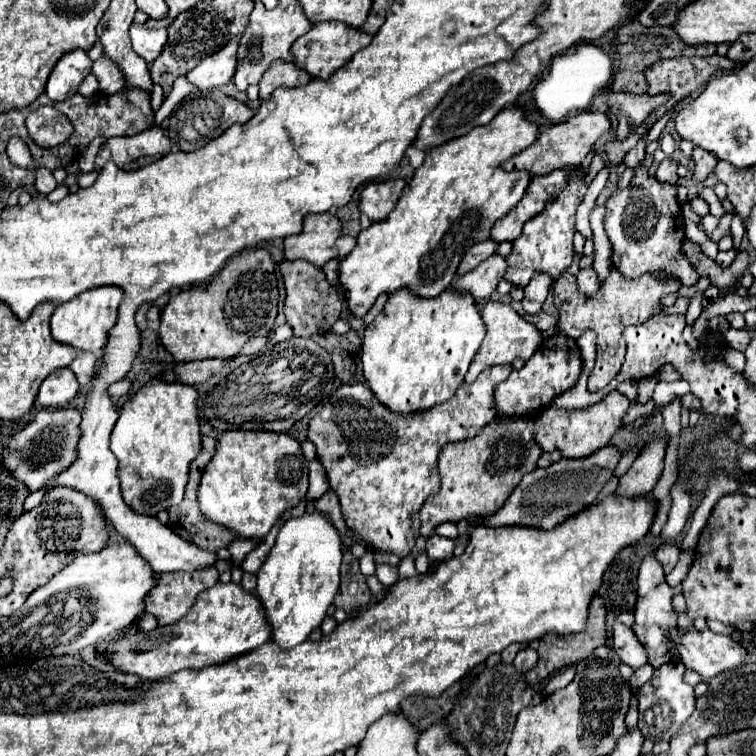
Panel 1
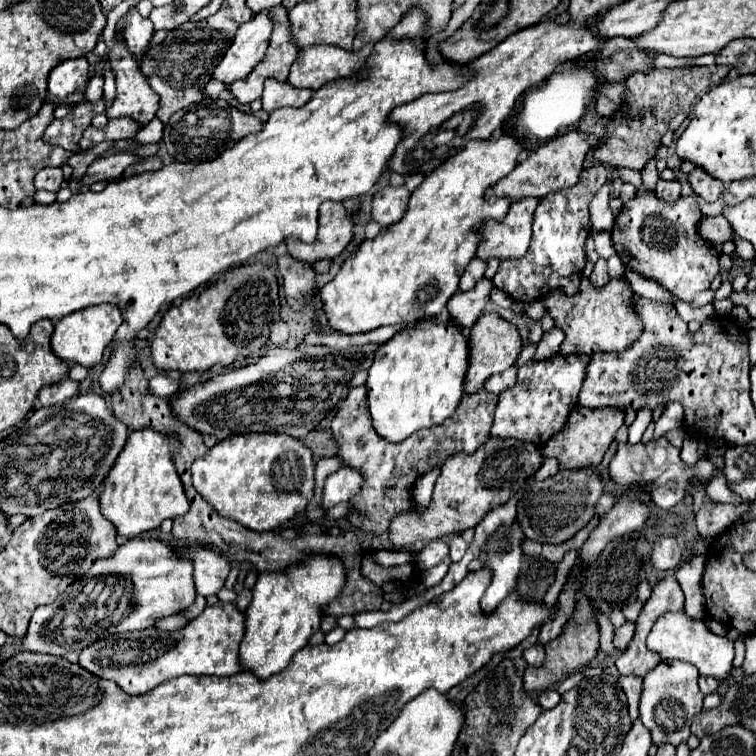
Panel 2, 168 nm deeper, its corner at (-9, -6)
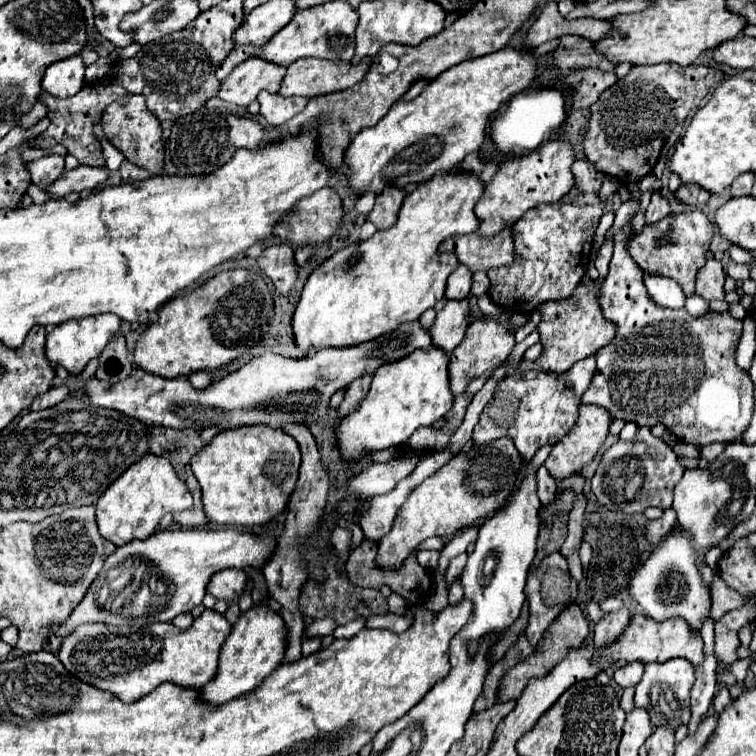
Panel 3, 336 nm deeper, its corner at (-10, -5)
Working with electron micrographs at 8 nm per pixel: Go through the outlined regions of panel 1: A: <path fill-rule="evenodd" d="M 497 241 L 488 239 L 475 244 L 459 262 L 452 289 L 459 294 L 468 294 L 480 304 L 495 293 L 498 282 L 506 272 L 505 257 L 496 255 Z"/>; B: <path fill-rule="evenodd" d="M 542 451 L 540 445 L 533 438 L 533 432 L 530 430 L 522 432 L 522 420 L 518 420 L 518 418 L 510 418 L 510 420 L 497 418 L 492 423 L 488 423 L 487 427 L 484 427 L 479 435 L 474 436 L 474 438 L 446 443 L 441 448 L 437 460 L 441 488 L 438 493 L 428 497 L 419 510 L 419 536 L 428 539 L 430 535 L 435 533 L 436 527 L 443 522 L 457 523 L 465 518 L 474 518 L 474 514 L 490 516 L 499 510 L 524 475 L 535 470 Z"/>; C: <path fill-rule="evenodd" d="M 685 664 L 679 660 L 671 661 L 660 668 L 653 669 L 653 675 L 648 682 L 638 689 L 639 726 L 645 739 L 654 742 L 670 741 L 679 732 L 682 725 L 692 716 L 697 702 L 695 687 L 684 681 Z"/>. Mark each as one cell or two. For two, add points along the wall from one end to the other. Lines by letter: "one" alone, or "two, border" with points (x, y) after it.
A: two, border (495, 253), (484, 259), (470, 271), (456, 277)
B: one
C: one

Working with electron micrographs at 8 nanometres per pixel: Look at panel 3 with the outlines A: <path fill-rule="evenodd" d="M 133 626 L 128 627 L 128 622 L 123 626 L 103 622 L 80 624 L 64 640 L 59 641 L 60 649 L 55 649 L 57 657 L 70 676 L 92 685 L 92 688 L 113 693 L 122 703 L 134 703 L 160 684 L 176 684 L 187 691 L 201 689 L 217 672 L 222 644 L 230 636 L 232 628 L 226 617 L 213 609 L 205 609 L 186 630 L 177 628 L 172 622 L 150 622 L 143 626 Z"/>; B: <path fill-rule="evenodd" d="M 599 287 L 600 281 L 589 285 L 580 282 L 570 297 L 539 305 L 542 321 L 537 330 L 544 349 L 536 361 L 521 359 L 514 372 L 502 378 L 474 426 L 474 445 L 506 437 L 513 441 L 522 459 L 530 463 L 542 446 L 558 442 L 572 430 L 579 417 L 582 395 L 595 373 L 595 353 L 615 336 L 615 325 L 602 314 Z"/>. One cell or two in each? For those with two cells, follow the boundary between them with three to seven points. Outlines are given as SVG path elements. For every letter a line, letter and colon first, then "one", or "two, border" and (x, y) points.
A: one
B: two, border (594, 356), (590, 354), (578, 360), (561, 373), (538, 369), (514, 372)

